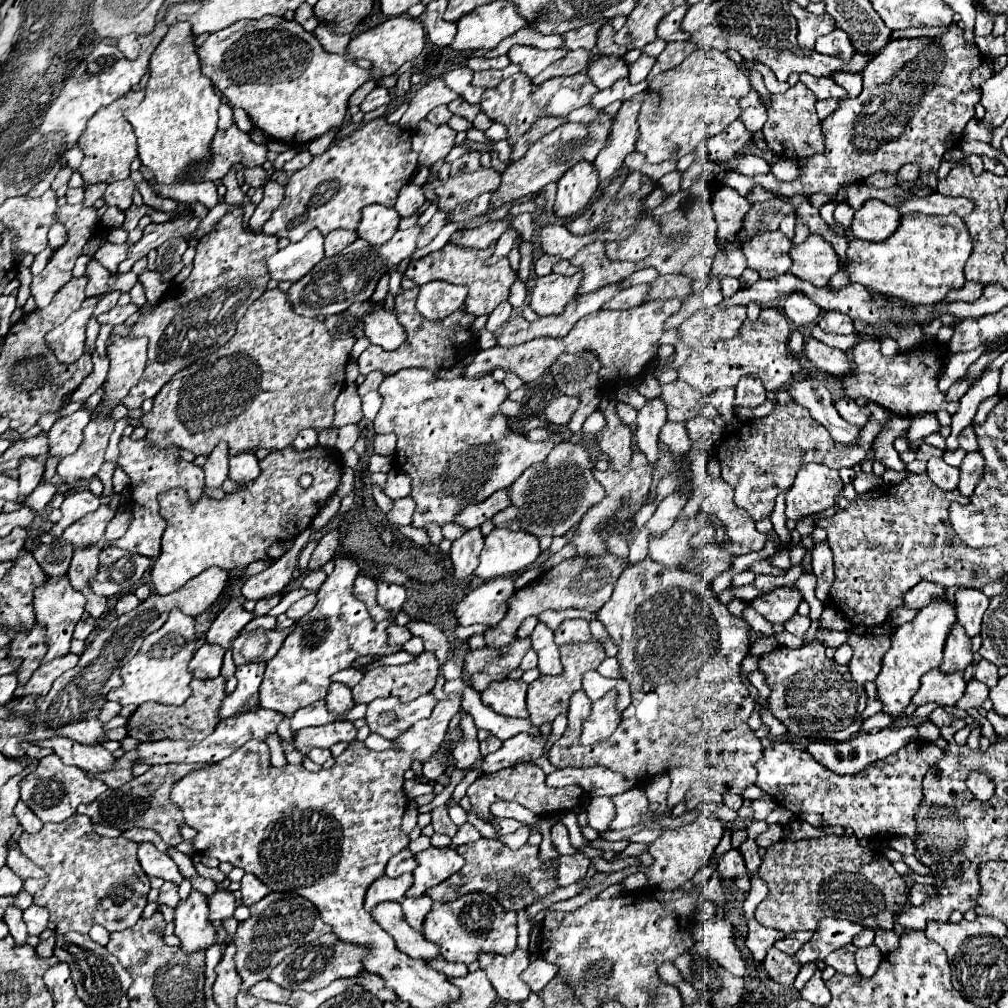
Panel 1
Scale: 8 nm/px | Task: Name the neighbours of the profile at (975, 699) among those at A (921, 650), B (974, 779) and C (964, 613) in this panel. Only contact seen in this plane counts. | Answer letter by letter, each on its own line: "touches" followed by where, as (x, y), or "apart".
A: apart
B: apart
C: apart

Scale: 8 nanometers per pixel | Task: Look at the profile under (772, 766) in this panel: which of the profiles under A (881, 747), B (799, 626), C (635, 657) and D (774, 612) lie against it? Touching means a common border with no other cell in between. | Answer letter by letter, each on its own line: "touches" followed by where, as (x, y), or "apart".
A: touches (859, 770)
B: apart
C: touches (756, 768)
D: apart

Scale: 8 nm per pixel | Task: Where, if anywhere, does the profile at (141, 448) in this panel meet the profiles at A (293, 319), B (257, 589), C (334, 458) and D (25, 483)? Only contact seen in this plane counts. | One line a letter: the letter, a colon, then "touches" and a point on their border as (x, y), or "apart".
A: touches (165, 446)
B: apart
C: touches (166, 519)
D: apart

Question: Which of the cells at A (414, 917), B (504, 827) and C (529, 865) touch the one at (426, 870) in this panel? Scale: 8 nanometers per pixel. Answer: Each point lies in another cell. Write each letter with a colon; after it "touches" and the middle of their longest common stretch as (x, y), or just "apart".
A: touches (415, 896)
B: apart
C: touches (451, 874)

